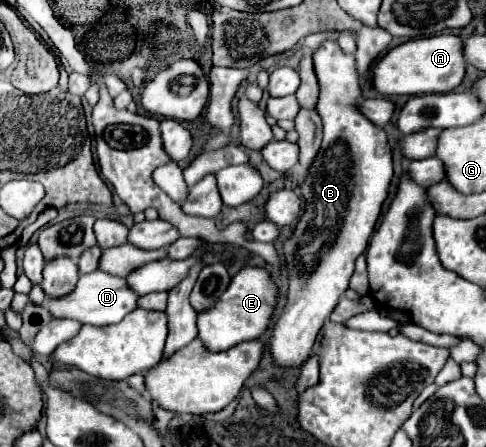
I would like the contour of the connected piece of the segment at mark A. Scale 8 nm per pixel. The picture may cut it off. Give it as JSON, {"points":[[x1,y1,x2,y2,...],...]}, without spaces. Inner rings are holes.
{"points":[[440,34,420,40,408,40,390,50,374,66,374,88,384,96,416,96,432,92,450,92,462,84,466,74,464,60,464,38,454,34]]}

